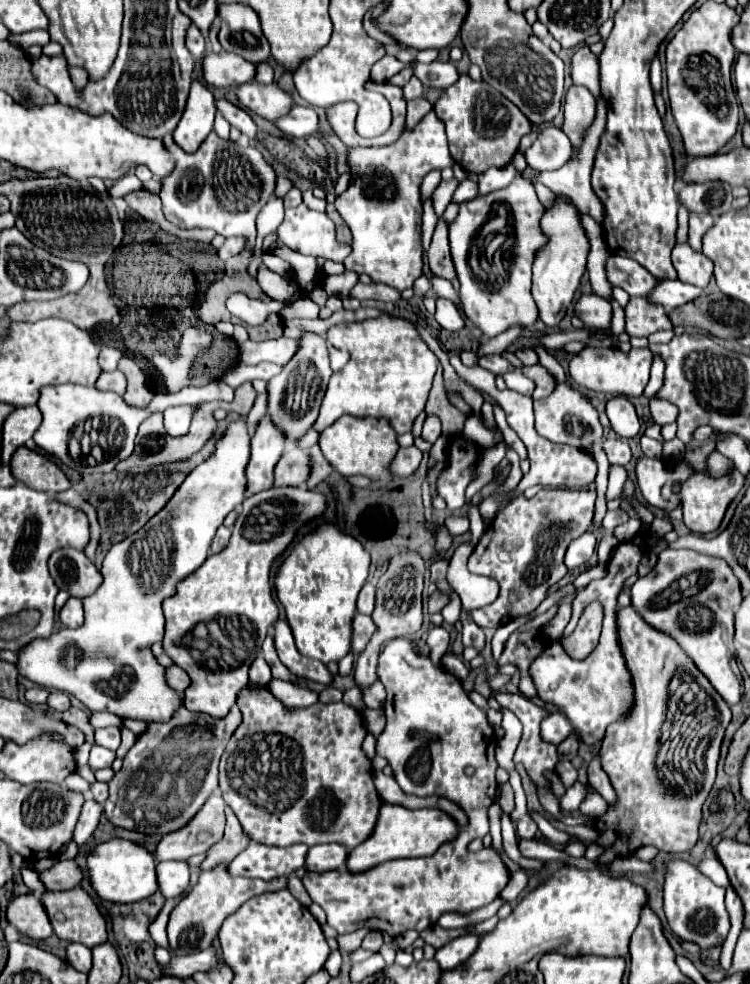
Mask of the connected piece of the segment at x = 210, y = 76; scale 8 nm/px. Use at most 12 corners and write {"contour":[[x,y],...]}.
{"contour":[[229,52],[205,54],[205,82],[229,88],[251,82],[255,64]]}

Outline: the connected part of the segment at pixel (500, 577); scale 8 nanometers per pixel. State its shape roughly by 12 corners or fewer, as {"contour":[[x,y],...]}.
{"contour":[[595,490],[521,493],[467,564],[501,586],[483,628],[535,610],[591,530]]}

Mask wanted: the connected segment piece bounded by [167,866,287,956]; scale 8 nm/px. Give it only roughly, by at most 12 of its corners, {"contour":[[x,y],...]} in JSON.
{"contour":[[201,872],[167,924],[173,954],[211,946],[245,900],[287,886]]}

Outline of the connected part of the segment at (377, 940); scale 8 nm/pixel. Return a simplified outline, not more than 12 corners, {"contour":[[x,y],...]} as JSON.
{"contour":[[369,932],[361,948],[379,952],[383,946],[381,932]]}

